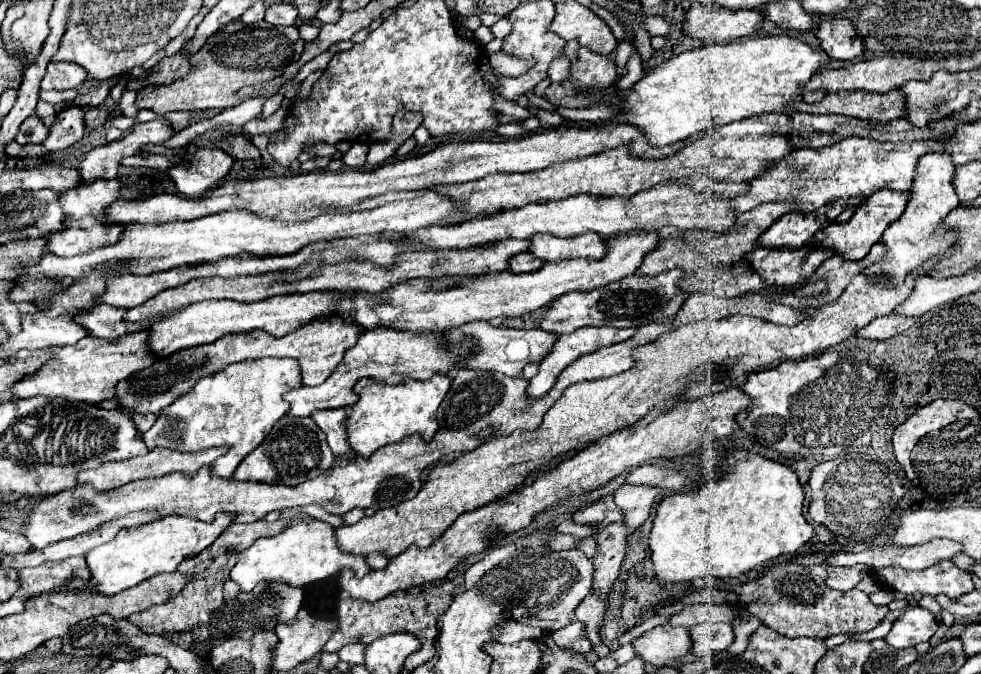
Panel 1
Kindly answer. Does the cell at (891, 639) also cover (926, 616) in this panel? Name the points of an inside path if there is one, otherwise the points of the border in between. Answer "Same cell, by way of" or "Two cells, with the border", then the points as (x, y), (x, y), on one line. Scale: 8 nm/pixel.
Same cell, by way of (901, 637), (919, 633)

